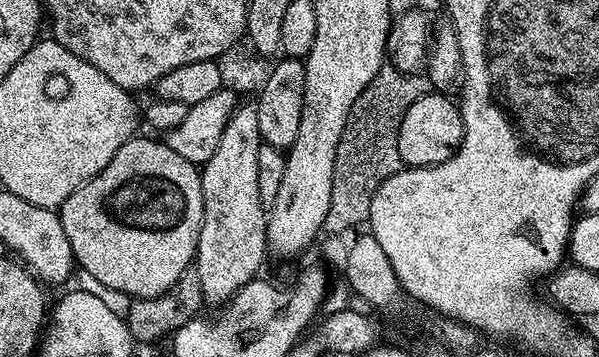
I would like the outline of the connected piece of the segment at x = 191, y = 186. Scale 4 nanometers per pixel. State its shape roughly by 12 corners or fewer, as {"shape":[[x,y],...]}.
{"shape":[[135,136],[59,206],[76,266],[136,300],[196,257],[200,170]]}

